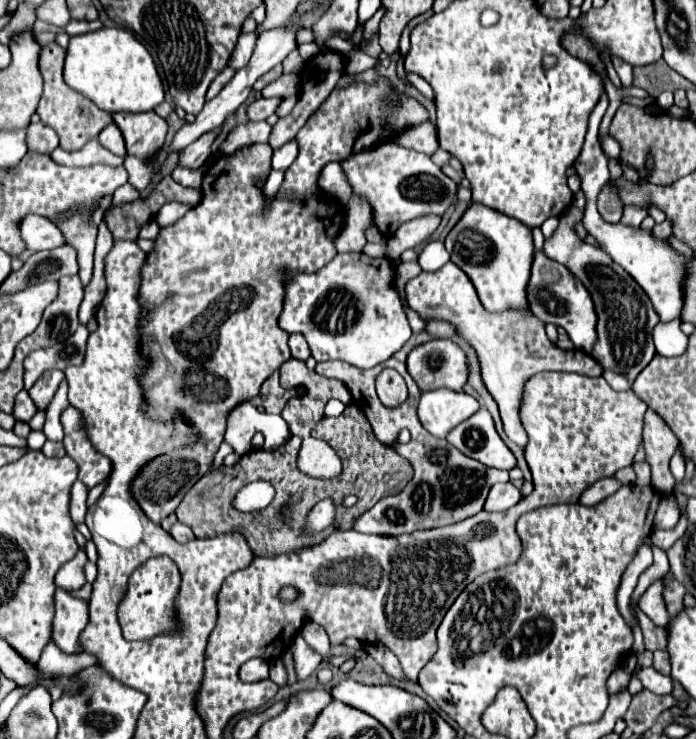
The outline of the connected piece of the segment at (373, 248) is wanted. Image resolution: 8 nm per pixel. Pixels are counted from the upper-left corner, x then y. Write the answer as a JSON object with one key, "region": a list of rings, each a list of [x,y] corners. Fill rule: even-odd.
{"region":[[[387,242],[380,244],[367,243],[363,249],[363,253],[371,258],[381,258],[386,256]]]}

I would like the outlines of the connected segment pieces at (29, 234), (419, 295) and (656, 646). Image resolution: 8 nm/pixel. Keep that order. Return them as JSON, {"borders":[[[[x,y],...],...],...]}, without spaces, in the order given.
{"borders":[[[[28,214],[24,218],[22,238],[28,248],[38,250],[52,250],[66,243],[65,237],[54,224],[36,214]]],[[[452,262],[442,266],[436,272],[422,272],[416,278],[406,282],[406,300],[412,310],[416,310],[424,320],[448,320],[456,324],[458,334],[472,344],[478,352],[482,364],[482,380],[490,394],[494,396],[500,416],[504,422],[504,432],[520,448],[526,444],[526,432],[520,426],[518,406],[522,398],[524,382],[532,376],[530,372],[576,372],[584,376],[602,376],[600,364],[580,350],[560,350],[550,344],[545,324],[532,312],[508,310],[502,314],[488,312],[470,282],[470,278]]],[[[636,612],[636,618],[638,618],[638,624],[640,624],[640,630],[644,634],[644,646],[646,650],[650,652],[656,652],[656,650],[664,650],[666,648],[666,630],[664,628],[656,628],[650,618],[644,614],[644,612]]]]}

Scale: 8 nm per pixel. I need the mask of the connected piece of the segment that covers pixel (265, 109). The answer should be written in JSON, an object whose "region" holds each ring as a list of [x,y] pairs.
{"region":[[[258,98],[248,106],[248,118],[250,120],[266,120],[270,114],[276,112],[282,98]]]}

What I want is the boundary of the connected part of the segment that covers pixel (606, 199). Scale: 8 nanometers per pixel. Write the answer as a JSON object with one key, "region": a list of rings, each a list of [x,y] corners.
{"region":[[[606,184],[606,186],[602,188],[600,196],[598,196],[598,212],[600,212],[600,216],[602,216],[606,222],[610,222],[610,224],[618,222],[620,216],[622,216],[622,206],[620,206],[620,204],[622,204],[622,202],[618,200],[616,190],[614,190],[614,188],[608,188],[608,184]]]}

